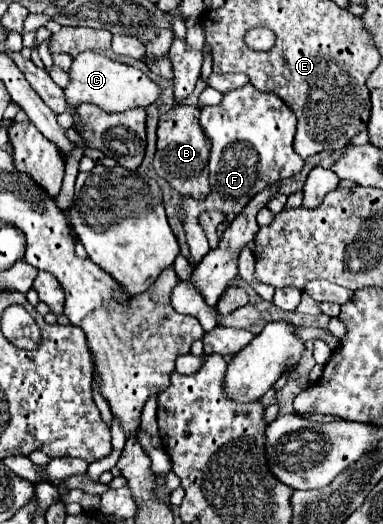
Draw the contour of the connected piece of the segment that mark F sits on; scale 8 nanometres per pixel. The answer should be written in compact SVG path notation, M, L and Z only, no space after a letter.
M252 84L236 88L224 94L218 106L208 106L202 110L200 124L206 136L212 140L210 150L210 186L212 192L204 200L192 200L184 196L184 230L194 262L204 258L210 250L206 236L198 224L198 216L206 210L220 210L226 216L238 214L250 202L252 196L262 192L266 186L280 182L280 178L290 178L298 174L304 160L294 152L292 140L296 132L294 112L274 94L260 92Z

